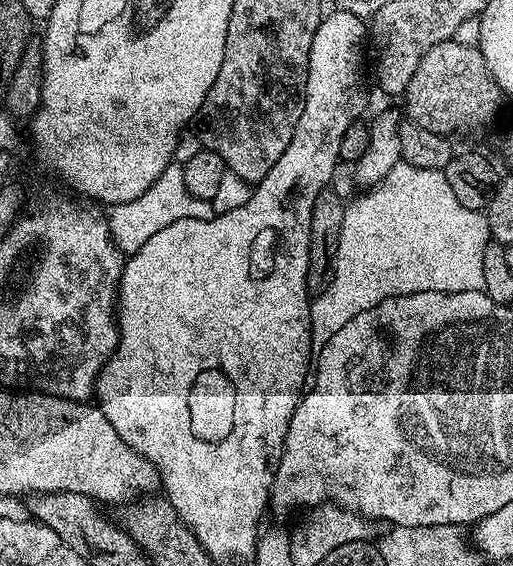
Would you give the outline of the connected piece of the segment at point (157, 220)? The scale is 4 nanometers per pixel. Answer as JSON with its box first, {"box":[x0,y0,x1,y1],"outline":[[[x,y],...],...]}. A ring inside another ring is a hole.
{"box":[107,164,217,256],"outline":[[[172,164],[149,184],[146,192],[141,192],[137,200],[125,200],[116,202],[110,207],[107,223],[111,229],[111,239],[117,244],[117,248],[123,251],[124,255],[130,256],[137,253],[156,232],[161,232],[161,228],[169,228],[169,224],[177,224],[177,220],[186,218],[196,218],[197,220],[209,220],[216,217],[217,210],[214,210],[211,202],[201,200],[185,188],[185,176],[183,167],[179,164]]]}

